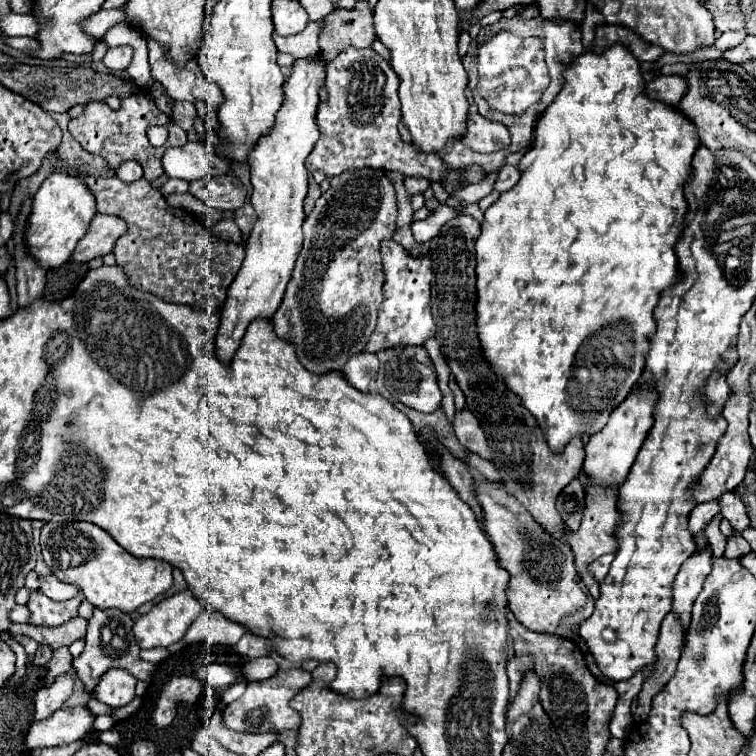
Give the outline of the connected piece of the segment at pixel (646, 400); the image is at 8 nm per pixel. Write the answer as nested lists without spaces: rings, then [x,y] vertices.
[[[645,387],[641,391],[631,391],[629,397],[611,413],[609,423],[595,435],[591,435],[589,443],[585,445],[585,463],[583,471],[591,479],[593,485],[599,487],[611,487],[621,485],[625,481],[625,475],[629,475],[629,467],[633,465],[633,459],[637,457],[637,451],[641,449],[641,443],[645,441],[645,435],[649,427],[653,425],[653,407],[657,403],[657,395]]]

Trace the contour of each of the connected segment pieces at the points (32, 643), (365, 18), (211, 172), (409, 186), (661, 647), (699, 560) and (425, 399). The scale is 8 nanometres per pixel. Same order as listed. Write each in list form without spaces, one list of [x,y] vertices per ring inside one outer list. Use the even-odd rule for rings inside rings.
[[[9,633],[9,635],[11,635],[11,639],[15,639],[19,645],[23,645],[23,649],[25,649],[27,655],[35,655],[35,651],[37,651],[37,647],[39,647],[39,643],[37,643],[35,639],[25,637],[25,635],[13,635],[13,633]]]
[[[357,1],[353,11],[335,9],[325,17],[325,25],[319,33],[319,53],[325,61],[333,61],[345,47],[367,49],[375,39],[369,3]]]
[[[189,141],[183,147],[167,149],[161,165],[167,177],[185,179],[187,183],[201,177],[219,177],[229,171],[229,161],[217,157],[203,141]]]
[[[405,177],[405,189],[409,195],[423,193],[425,189],[429,189],[429,181],[425,177]]]
[[[669,611],[667,617],[663,619],[663,625],[661,625],[661,631],[659,631],[659,641],[657,641],[657,647],[655,647],[655,651],[657,651],[657,661],[653,665],[655,673],[647,683],[643,683],[643,689],[639,693],[635,715],[639,715],[641,719],[645,717],[645,713],[651,711],[651,699],[673,677],[675,667],[679,663],[681,647],[683,647],[681,623],[677,623],[677,615],[673,615],[673,611]]]
[[[705,547],[705,551],[695,551],[677,573],[673,587],[673,611],[681,617],[683,627],[687,627],[691,621],[691,607],[711,571],[711,559],[711,547]]]
[[[393,359],[389,367],[391,371],[385,375],[385,387],[405,407],[421,413],[433,413],[441,405],[443,395],[439,391],[433,369],[409,359]]]

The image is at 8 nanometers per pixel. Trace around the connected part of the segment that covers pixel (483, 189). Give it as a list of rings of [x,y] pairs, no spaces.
[[[493,171],[493,173],[485,175],[485,179],[481,179],[479,183],[467,185],[465,189],[457,191],[457,193],[459,193],[459,199],[464,204],[471,204],[475,203],[475,201],[479,201],[481,197],[485,197],[489,191],[493,191],[493,183],[497,181],[497,173],[499,173],[499,171]]]

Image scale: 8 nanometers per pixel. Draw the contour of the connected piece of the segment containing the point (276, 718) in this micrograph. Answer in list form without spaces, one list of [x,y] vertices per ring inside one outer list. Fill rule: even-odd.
[[[303,669],[279,671],[271,679],[247,683],[245,693],[237,701],[233,701],[225,707],[223,725],[231,731],[241,731],[241,733],[281,733],[281,731],[289,731],[289,729],[299,729],[301,717],[297,715],[295,709],[289,707],[289,701],[293,695],[297,695],[309,683],[311,683],[311,675]]]

